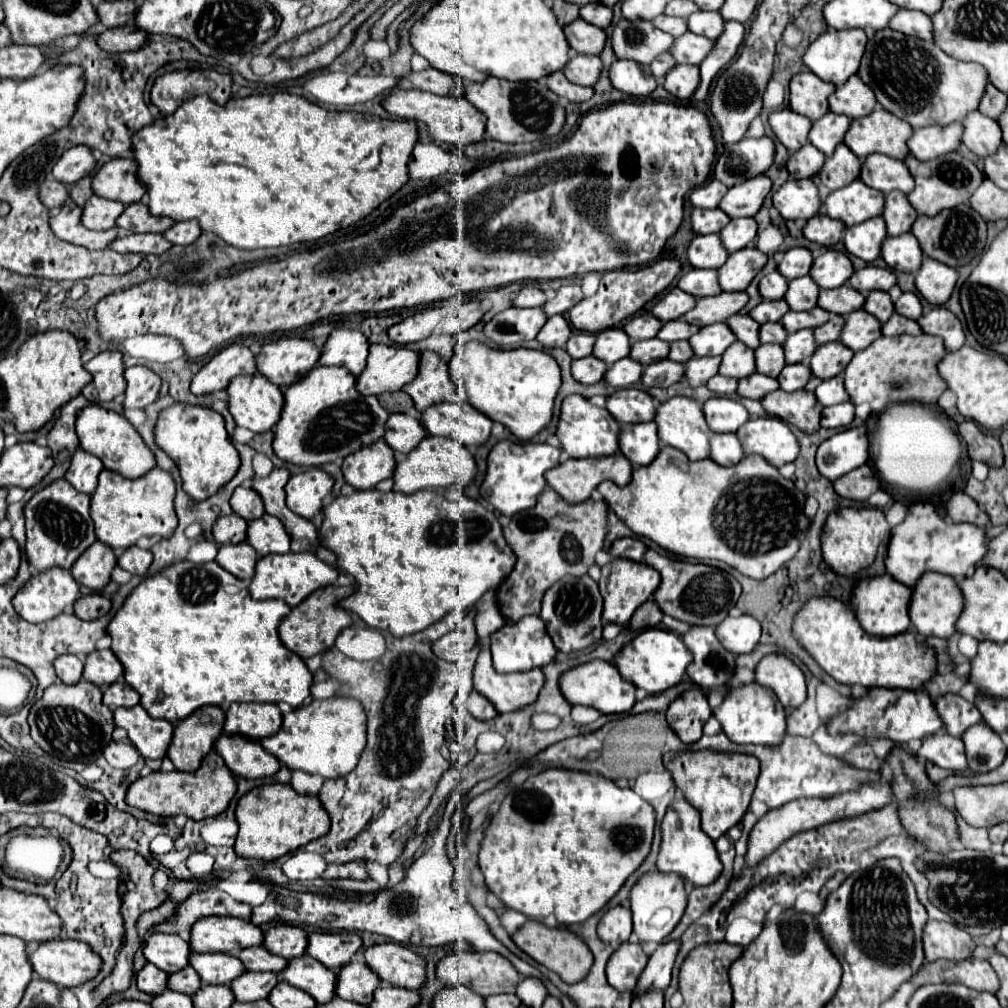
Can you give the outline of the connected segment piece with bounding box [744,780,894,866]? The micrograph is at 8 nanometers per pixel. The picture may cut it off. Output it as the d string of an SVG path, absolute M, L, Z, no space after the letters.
M884 780L882 788L874 788L872 784L862 786L858 792L846 792L842 796L836 798L828 798L828 800L816 800L816 798L802 798L802 800L794 800L788 802L786 806L780 806L776 810L770 810L750 832L750 842L748 842L748 852L746 852L746 866L754 866L756 862L760 862L762 858L766 858L772 850L778 848L780 842L784 842L786 838L802 832L802 830L810 830L814 826L832 822L832 820L840 820L846 816L858 816L870 810L878 810L882 806L886 806L888 802L892 802L892 790L890 790L890 782Z

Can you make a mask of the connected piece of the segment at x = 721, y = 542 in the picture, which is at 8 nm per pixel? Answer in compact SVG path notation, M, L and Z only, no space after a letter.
M664 446L650 466L638 466L634 470L630 484L616 486L606 480L598 486L598 492L634 534L646 536L660 548L680 556L722 560L754 580L768 578L792 560L800 548L802 534L810 526L810 518L804 514L806 492L798 490L792 480L784 478L776 466L770 466L770 462L758 454L746 456L742 462L724 468L712 458L690 462L680 450Z

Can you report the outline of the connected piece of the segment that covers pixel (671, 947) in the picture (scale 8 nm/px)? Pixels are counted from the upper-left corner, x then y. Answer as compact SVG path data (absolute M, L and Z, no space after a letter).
M680 940L660 944L656 948L656 952L648 958L648 964L646 964L644 972L640 974L640 980L638 980L638 986L634 992L638 992L638 990L642 992L646 988L666 990L670 984L670 978L672 978L672 966L674 966L678 952L680 952Z

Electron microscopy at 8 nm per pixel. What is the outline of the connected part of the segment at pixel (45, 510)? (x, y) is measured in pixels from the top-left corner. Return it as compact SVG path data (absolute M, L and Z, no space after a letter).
M56 480L34 494L24 508L26 514L26 556L36 572L54 566L70 570L70 566L96 542L94 522L90 518L90 496L74 490L66 480Z

